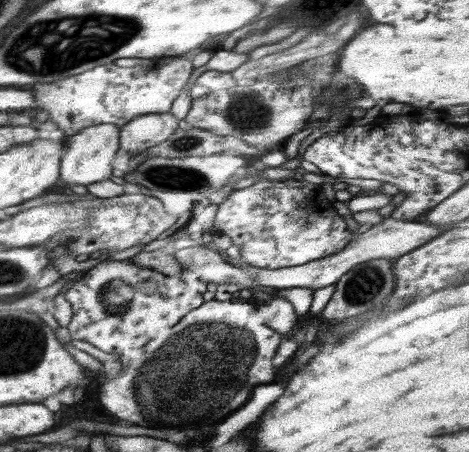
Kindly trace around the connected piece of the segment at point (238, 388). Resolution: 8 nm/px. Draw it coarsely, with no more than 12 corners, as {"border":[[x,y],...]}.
{"border":[[204,301],[100,390],[134,428],[204,428],[274,378],[255,301]]}

